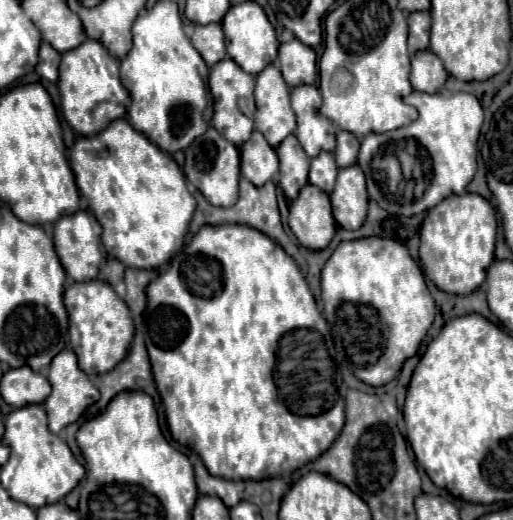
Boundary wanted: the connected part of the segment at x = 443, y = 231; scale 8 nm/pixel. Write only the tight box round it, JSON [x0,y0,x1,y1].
[420,193,496,293]

